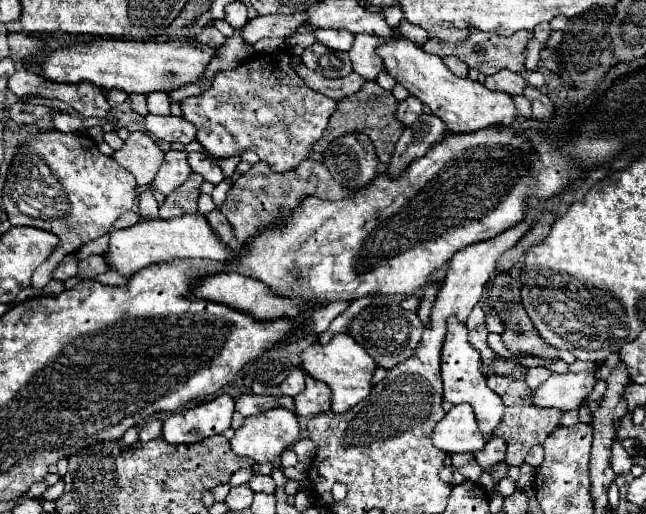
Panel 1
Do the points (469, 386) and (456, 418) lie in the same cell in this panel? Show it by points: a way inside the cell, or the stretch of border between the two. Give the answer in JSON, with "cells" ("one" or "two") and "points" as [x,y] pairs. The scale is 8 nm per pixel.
{"cells":"two","points":[[454,406],[461,403],[469,403],[469,405],[473,407],[477,418],[477,423],[480,427],[480,432],[483,433],[486,440]]}

